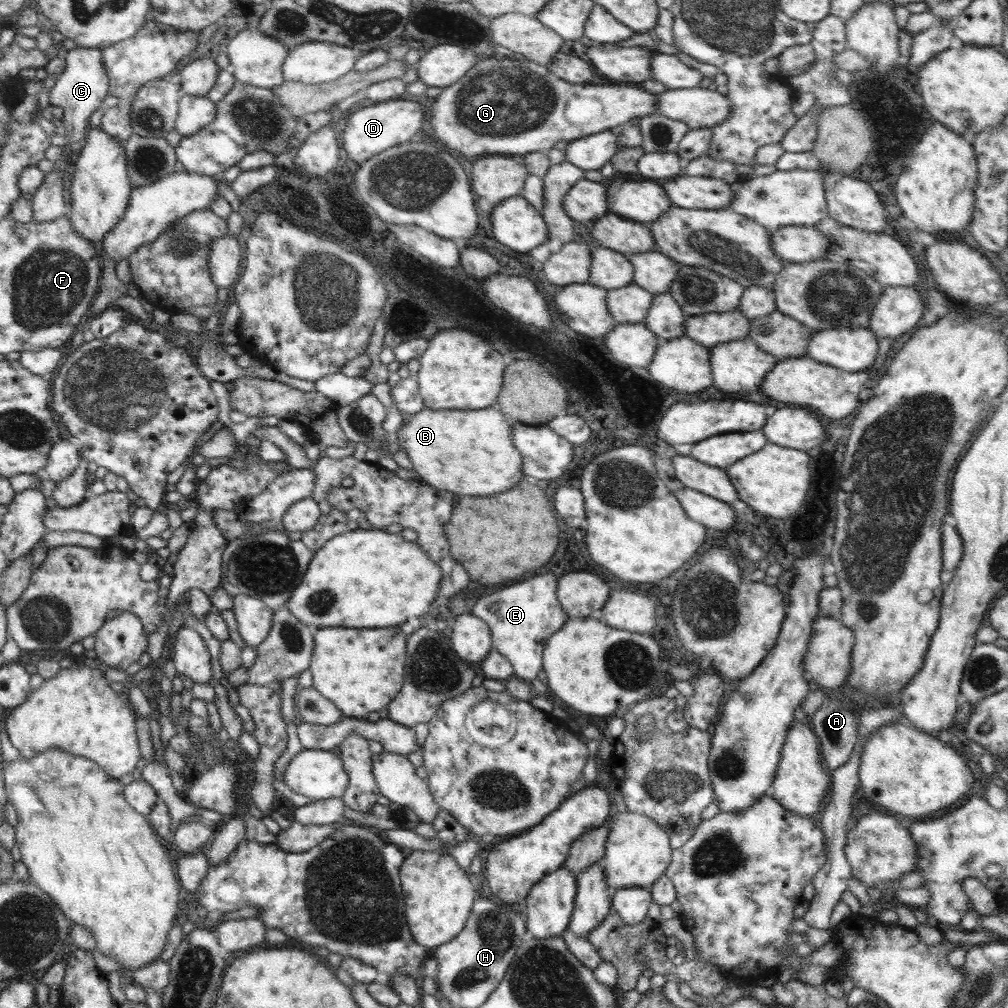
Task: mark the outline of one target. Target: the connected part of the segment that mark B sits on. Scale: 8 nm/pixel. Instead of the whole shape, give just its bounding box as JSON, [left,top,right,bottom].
[398,410,520,496]

